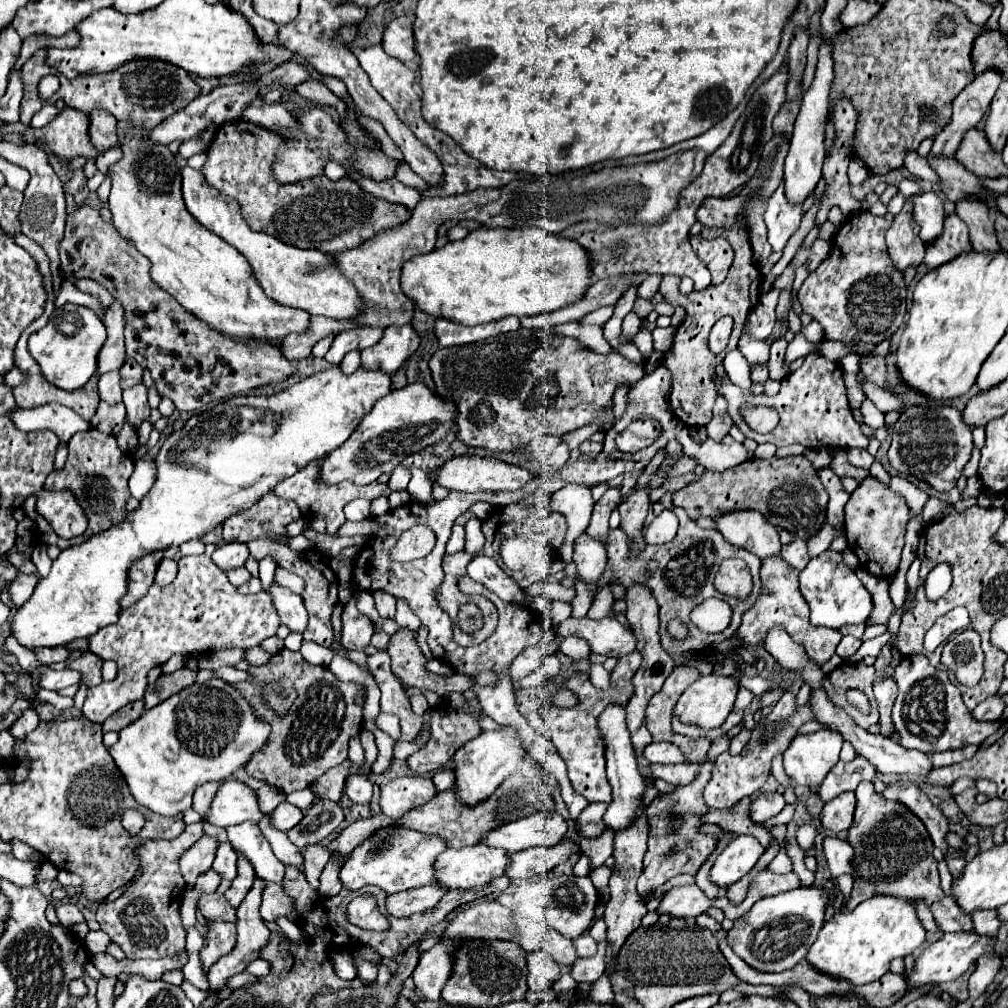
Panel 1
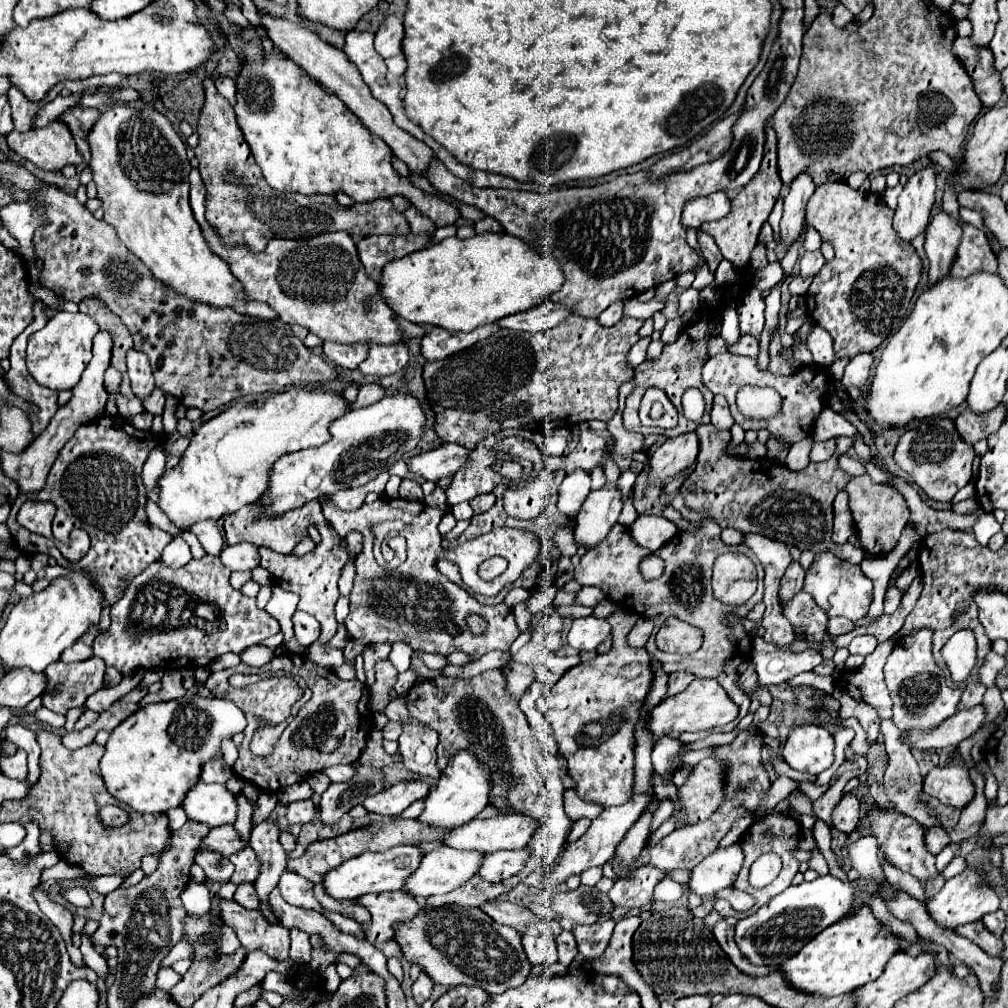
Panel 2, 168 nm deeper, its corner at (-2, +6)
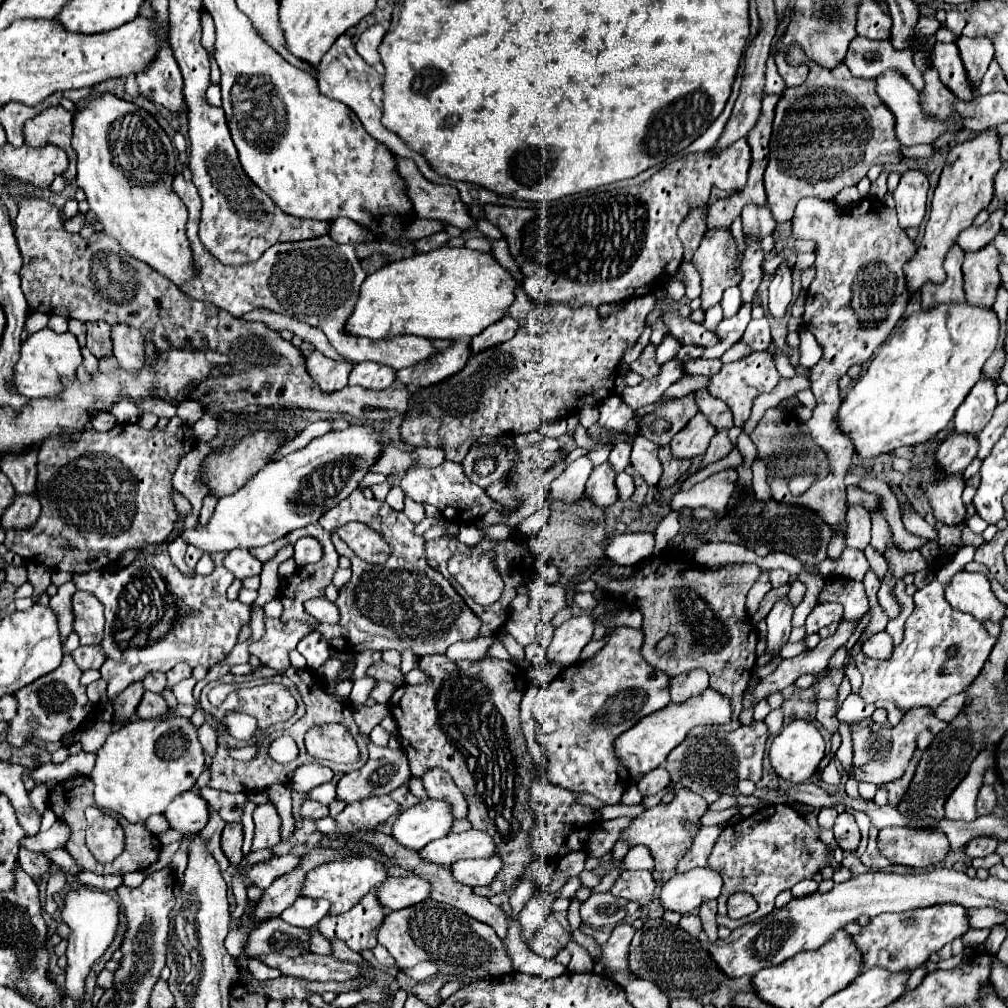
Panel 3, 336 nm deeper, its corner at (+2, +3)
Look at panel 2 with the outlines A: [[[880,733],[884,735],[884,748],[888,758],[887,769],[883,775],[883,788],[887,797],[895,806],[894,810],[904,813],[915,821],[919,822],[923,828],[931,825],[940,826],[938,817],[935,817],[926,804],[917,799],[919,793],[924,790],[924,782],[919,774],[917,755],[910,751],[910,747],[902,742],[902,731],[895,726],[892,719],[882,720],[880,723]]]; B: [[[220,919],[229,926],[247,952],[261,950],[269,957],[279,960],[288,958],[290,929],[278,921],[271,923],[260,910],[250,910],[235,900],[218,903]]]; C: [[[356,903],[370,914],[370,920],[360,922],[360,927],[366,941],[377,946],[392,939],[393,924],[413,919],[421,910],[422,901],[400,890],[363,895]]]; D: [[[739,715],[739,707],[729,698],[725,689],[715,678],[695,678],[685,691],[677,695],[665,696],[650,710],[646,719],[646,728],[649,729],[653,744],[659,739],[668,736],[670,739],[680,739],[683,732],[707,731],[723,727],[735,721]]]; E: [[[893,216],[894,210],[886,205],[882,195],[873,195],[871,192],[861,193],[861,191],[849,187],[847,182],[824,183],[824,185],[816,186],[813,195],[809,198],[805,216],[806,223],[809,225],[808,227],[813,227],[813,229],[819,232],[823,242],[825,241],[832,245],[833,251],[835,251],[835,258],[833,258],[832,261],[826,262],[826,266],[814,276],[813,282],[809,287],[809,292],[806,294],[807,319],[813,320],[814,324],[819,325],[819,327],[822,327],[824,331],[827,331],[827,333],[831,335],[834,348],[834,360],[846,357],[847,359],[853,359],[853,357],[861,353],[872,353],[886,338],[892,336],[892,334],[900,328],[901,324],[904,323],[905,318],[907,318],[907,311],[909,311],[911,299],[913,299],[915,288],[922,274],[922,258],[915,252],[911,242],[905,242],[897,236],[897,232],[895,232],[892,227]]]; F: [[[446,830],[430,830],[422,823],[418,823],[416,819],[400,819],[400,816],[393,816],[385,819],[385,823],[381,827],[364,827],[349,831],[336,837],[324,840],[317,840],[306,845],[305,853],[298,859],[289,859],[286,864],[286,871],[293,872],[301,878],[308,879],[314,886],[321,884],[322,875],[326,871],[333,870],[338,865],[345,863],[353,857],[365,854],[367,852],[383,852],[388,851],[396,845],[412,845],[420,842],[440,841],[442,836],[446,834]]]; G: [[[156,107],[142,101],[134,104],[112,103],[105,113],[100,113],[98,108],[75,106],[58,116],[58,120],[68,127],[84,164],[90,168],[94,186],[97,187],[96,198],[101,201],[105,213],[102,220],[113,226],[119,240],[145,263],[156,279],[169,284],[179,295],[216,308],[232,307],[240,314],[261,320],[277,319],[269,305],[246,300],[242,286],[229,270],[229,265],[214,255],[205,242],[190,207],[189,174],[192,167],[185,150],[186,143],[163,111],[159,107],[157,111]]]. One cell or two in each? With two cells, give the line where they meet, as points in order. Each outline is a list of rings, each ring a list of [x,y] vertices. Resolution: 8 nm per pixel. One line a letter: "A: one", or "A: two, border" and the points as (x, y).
A: one
B: one
C: one
D: one
E: one
F: one
G: two, border (100, 113), (85, 136), (90, 154), (88, 164)

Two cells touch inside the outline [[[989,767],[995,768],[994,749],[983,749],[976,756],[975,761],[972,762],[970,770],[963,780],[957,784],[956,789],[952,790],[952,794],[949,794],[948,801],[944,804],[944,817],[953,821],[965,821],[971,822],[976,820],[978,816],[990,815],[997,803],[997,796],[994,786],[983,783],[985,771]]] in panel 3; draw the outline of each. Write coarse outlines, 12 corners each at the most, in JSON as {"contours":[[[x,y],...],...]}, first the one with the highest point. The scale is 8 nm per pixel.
{"contours":[[[983,749],[944,804],[944,817],[976,820],[985,771],[995,768],[994,749]],[[983,784],[977,816],[990,815],[998,803],[994,786]]]}

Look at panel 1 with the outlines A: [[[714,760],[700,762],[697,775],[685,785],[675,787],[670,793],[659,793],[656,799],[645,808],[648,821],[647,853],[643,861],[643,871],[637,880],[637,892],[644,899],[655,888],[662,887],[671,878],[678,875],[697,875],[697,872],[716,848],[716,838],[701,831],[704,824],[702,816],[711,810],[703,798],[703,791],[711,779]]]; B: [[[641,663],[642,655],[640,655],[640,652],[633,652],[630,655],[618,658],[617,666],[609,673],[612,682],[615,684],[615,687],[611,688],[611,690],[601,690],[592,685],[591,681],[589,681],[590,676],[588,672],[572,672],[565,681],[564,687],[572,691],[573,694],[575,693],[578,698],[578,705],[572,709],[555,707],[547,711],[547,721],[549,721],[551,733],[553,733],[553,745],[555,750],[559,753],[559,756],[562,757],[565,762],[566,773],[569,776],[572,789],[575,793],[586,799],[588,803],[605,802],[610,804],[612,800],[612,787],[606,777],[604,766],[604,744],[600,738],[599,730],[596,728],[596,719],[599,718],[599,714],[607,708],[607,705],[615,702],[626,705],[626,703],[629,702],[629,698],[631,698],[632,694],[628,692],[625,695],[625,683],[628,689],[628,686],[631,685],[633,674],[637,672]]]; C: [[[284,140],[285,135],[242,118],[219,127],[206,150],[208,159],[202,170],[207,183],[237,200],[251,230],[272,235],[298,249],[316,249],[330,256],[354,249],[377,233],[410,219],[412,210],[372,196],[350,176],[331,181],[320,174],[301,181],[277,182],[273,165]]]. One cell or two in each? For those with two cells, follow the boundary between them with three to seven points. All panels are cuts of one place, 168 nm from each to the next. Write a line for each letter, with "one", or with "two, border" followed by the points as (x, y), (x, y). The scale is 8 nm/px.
A: one
B: one
C: one

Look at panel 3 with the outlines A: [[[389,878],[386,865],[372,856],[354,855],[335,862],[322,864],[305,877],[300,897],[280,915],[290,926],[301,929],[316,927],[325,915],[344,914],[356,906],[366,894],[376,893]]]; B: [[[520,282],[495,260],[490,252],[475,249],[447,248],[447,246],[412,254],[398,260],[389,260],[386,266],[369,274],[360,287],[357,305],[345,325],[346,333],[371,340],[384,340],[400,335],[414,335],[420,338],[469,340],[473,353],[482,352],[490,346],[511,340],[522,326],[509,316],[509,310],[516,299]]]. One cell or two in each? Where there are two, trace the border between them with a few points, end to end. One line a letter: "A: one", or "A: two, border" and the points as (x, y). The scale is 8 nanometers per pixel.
A: two, border (300, 897), (324, 898), (329, 903), (328, 914)
B: two, border (508, 315), (487, 325), (468, 339)

